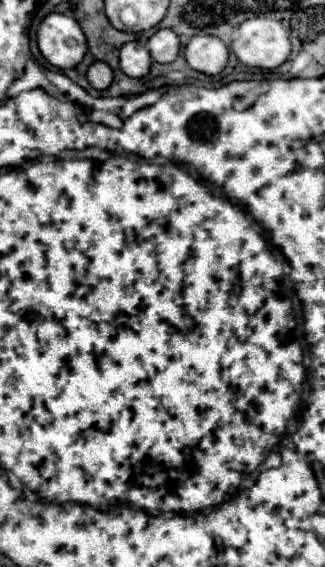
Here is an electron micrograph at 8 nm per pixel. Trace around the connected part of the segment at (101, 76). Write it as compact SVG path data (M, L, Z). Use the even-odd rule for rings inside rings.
M95 61L95 63L89 67L89 71L87 71L87 81L89 81L89 85L91 85L93 89L103 91L103 89L107 89L107 87L111 85L111 81L113 81L113 71L111 71L111 67L109 67L107 63Z

